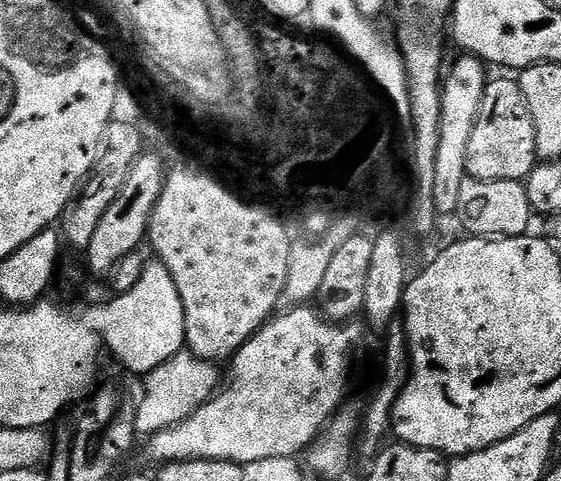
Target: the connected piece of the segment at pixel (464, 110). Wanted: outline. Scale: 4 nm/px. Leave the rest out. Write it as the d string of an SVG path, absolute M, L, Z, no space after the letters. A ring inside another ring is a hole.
M459 56L455 63L450 63L449 73L442 79L441 89L441 144L437 144L437 177L433 183L433 204L437 204L440 215L454 215L457 211L457 200L461 197L461 184L469 177L467 172L467 157L469 156L469 136L473 136L473 124L477 120L477 112L481 104L481 96L489 81L488 67L482 58L474 56Z

